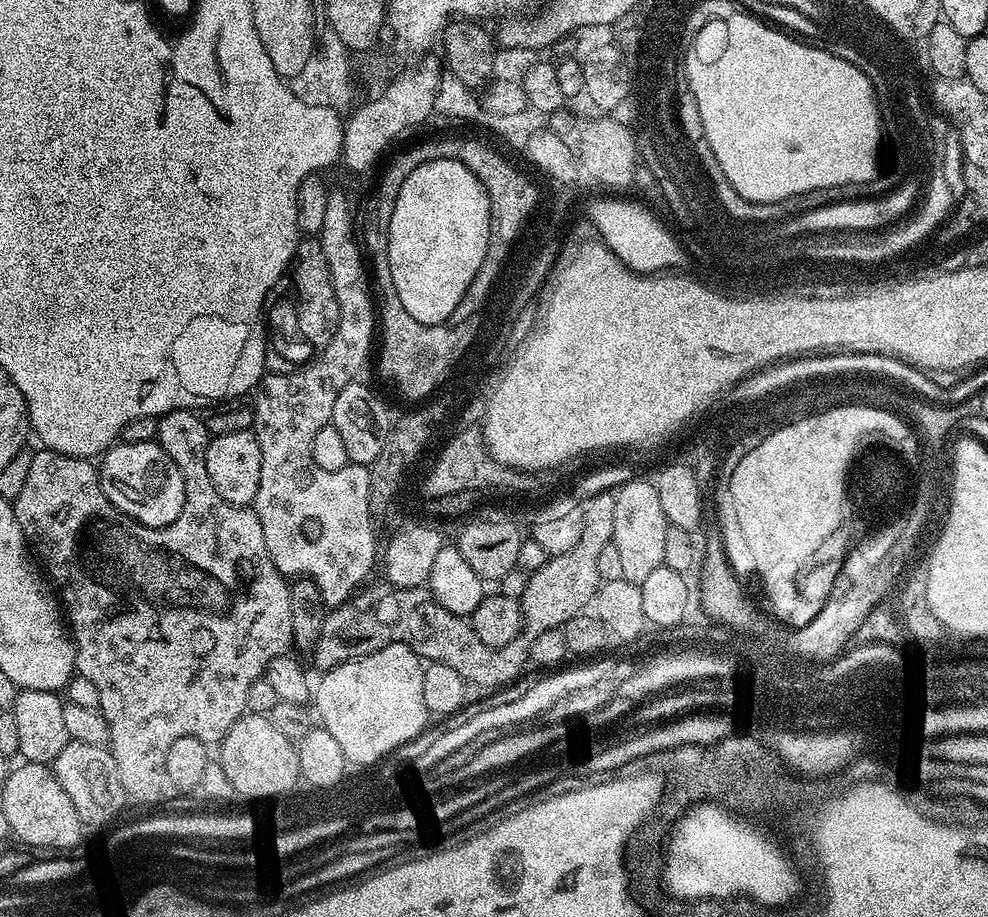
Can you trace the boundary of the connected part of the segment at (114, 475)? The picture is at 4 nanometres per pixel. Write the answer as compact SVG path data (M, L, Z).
M156 440L133 444L117 442L103 453L100 462L100 488L104 491L103 499L115 506L118 511L125 512L132 520L137 520L148 528L165 528L167 524L174 522L174 518L178 518L178 514L182 514L184 505L182 474L178 466L174 466L170 454L166 454L166 450Z

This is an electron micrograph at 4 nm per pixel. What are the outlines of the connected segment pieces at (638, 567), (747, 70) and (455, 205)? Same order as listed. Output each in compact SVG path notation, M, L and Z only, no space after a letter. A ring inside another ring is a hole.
M634 478L615 491L614 498L614 534L612 542L618 546L622 561L622 574L630 583L640 585L646 577L658 570L664 562L666 548L666 530L670 526L666 514L662 514L662 502L658 490L651 479Z
M737 14L721 23L718 30L720 32L714 33L713 36L705 35L695 41L694 47L689 50L687 58L684 59L682 72L683 75L688 75L685 76L686 82L698 102L698 114L702 114L702 126L706 130L706 138L710 142L710 150L714 150L714 154L718 158L718 166L722 166L722 174L726 174L731 186L734 186L734 190L738 190L738 194L742 198L753 200L756 204L775 204L783 202L794 194L802 194L806 190L868 182L868 176L873 176L876 172L881 171L880 136L882 138L882 123L880 107L877 104L876 92L862 70L835 56L834 53L824 52L823 49L817 48L811 43L801 42L799 39L765 24L762 20L755 20L753 16ZM715 44L720 44L720 49L717 52L712 49Z
M431 160L418 166L402 182L402 190L398 190L398 198L394 202L392 217L386 222L386 235L388 237L388 253L390 254L390 274L394 278L394 290L398 298L402 298L402 306L409 321L416 324L431 324L439 326L454 313L458 302L462 302L462 294L466 294L466 286L474 282L474 274L478 274L478 266L482 266L482 258L490 247L492 229L489 227L490 205L486 190L480 180L472 180L472 172L466 165L457 160Z

